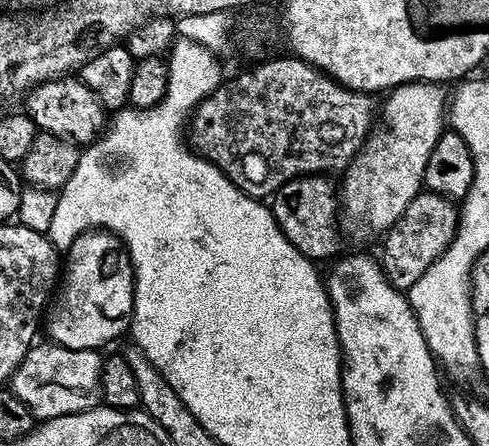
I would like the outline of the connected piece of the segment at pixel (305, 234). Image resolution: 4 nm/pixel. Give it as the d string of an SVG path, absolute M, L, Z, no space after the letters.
M307 174L305 178L292 179L272 195L274 219L278 221L280 232L284 232L292 248L311 260L335 257L334 218L336 222L340 202L336 197L336 186L328 179L329 177L320 174Z

